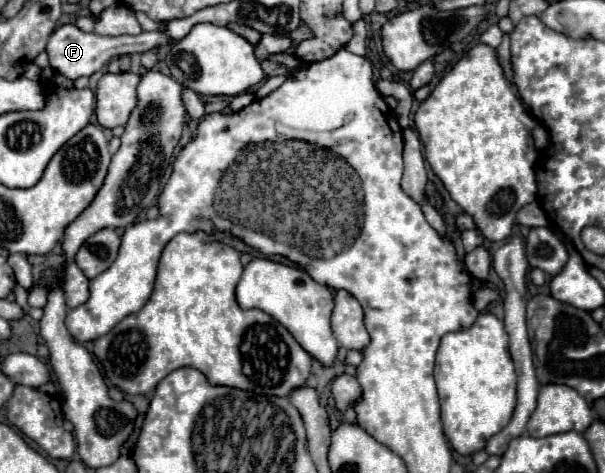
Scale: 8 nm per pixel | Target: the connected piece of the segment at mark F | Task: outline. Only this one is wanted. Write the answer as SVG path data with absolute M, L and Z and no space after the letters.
M62 24L60 28L56 28L52 32L52 36L48 40L46 52L50 56L50 64L48 64L48 68L42 70L42 78L50 80L54 76L54 72L60 72L60 74L64 74L70 80L76 80L78 76L90 76L90 74L98 72L102 66L106 66L112 58L116 58L120 54L146 52L146 50L150 50L154 46L164 46L168 42L170 42L170 38L166 38L160 32L142 32L138 36L108 38L108 36L100 36L96 32L84 32L76 24Z

